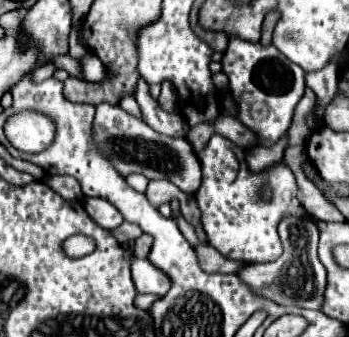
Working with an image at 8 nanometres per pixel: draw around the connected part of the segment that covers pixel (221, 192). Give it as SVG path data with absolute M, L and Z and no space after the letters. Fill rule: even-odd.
M221 134L211 136L207 148L199 154L199 160L203 168L203 182L195 192L195 200L201 210L201 224L207 234L207 242L223 256L241 260L245 264L277 260L282 253L281 240L277 234L281 216L305 212L297 198L299 188L293 172L287 166L275 164L259 174L253 174L247 168L243 148L235 146ZM263 184L271 184L273 188L273 200L269 204L259 198Z

